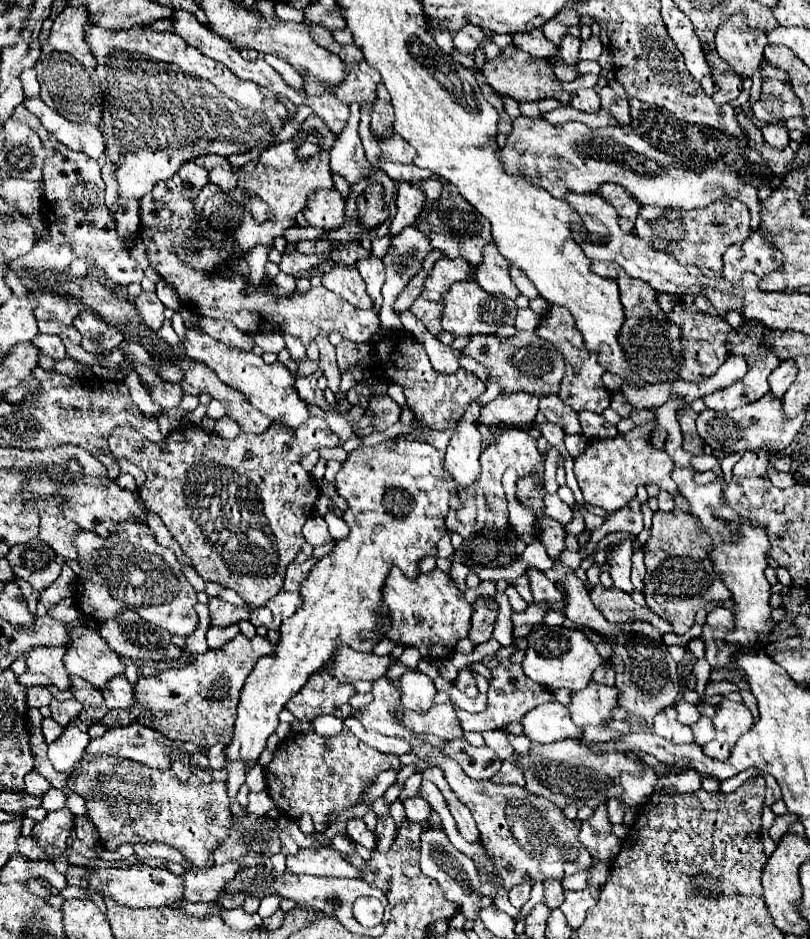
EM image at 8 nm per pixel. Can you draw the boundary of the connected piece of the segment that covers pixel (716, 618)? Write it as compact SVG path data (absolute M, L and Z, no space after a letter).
M721 607L713 609L709 615L707 615L707 625L709 627L721 627L721 629L733 629L733 621L729 621L729 611L721 611Z

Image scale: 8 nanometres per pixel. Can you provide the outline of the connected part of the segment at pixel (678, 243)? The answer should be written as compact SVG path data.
M725 197L715 205L709 205L705 209L691 209L691 211L659 209L645 205L639 211L635 231L639 237L653 241L657 249L667 249L671 255L675 255L675 259L681 265L697 265L721 273L723 255L727 247L735 243L743 243L751 235L751 225L749 225L749 209L741 201Z

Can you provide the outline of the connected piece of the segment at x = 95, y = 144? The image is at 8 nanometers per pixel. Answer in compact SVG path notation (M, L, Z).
M25 97L23 105L29 113L37 115L43 127L53 133L65 147L73 151L83 151L91 159L101 161L105 151L105 139L103 133L93 125L77 125L71 121L65 121L59 113L55 113L51 107L47 107L39 97Z

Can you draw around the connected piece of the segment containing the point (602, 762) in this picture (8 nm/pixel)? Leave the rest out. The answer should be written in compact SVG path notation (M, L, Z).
M563 739L549 745L531 743L527 755L517 755L519 767L525 775L525 789L533 795L547 797L557 807L577 805L577 807L591 807L597 809L599 803L619 797L623 791L619 785L621 771L627 773L639 773L641 761L631 761L629 757L623 757L623 753L595 753L593 749L585 747L577 739Z

